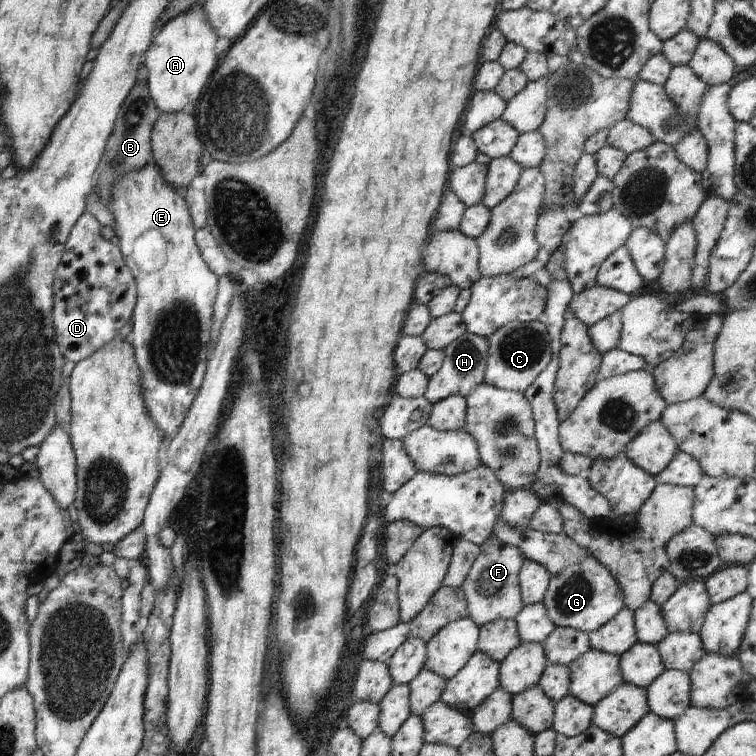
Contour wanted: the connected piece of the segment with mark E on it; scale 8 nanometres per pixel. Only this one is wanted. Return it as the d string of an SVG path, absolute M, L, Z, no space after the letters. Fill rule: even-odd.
M150 162L140 170L128 174L114 184L109 209L114 215L114 232L126 266L137 286L137 299L131 318L130 342L140 368L142 398L156 428L165 436L174 436L198 394L207 370L208 342L212 330L212 306L218 290L217 274L210 270L195 241L195 228L179 191L162 178L162 172Z

